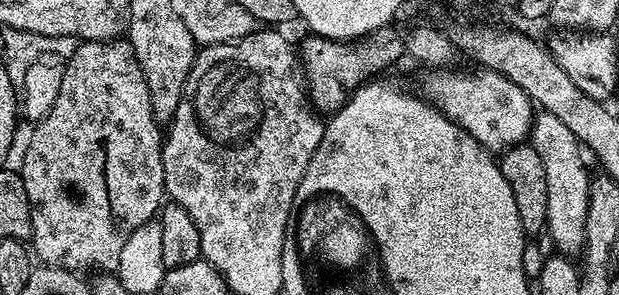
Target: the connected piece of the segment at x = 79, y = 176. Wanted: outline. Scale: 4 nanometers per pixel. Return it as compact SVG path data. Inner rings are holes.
M128 39L116 40L87 40L78 43L77 49L71 54L71 58L64 61L65 73L63 74L63 86L59 86L59 98L55 98L55 106L43 117L36 121L33 133L29 136L29 145L25 148L25 157L21 160L19 171L23 178L23 186L27 186L27 198L31 206L31 251L42 265L51 268L64 268L66 270L81 270L77 268L97 268L98 273L116 273L119 266L119 254L123 246L127 246L127 238L139 230L148 220L154 219L163 207L166 199L165 175L163 174L163 158L161 146L163 143L163 128L158 124L153 106L151 94L148 93L147 80L143 76L143 70L136 60L135 50L129 44Z

